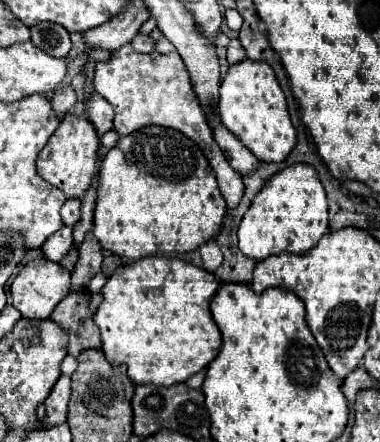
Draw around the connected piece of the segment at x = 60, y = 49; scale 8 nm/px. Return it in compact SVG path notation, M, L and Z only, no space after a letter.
M42 22L32 28L32 44L56 58L66 58L72 46L68 32L52 22Z

